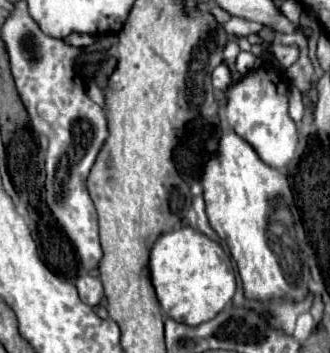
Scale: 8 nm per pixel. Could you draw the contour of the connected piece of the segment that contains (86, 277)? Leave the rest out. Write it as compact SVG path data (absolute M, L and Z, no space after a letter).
M89 274L79 275L76 279L76 287L81 300L89 306L97 306L103 298L103 286L101 280Z

